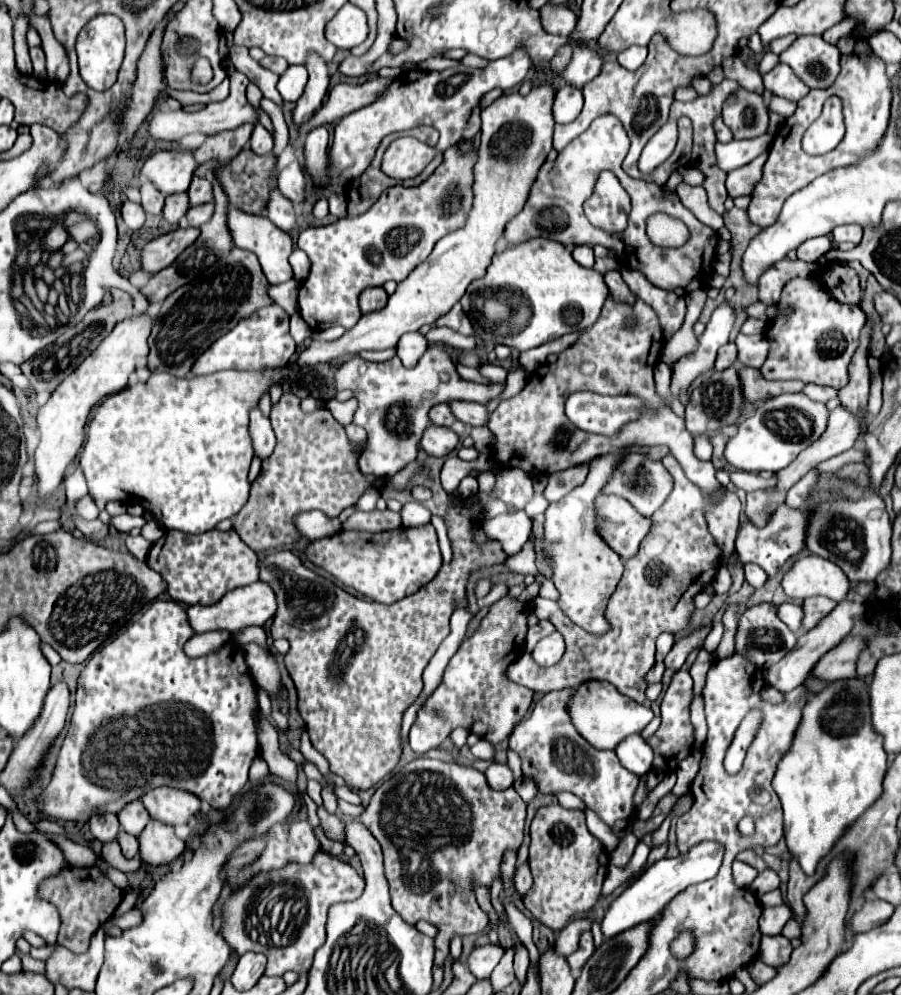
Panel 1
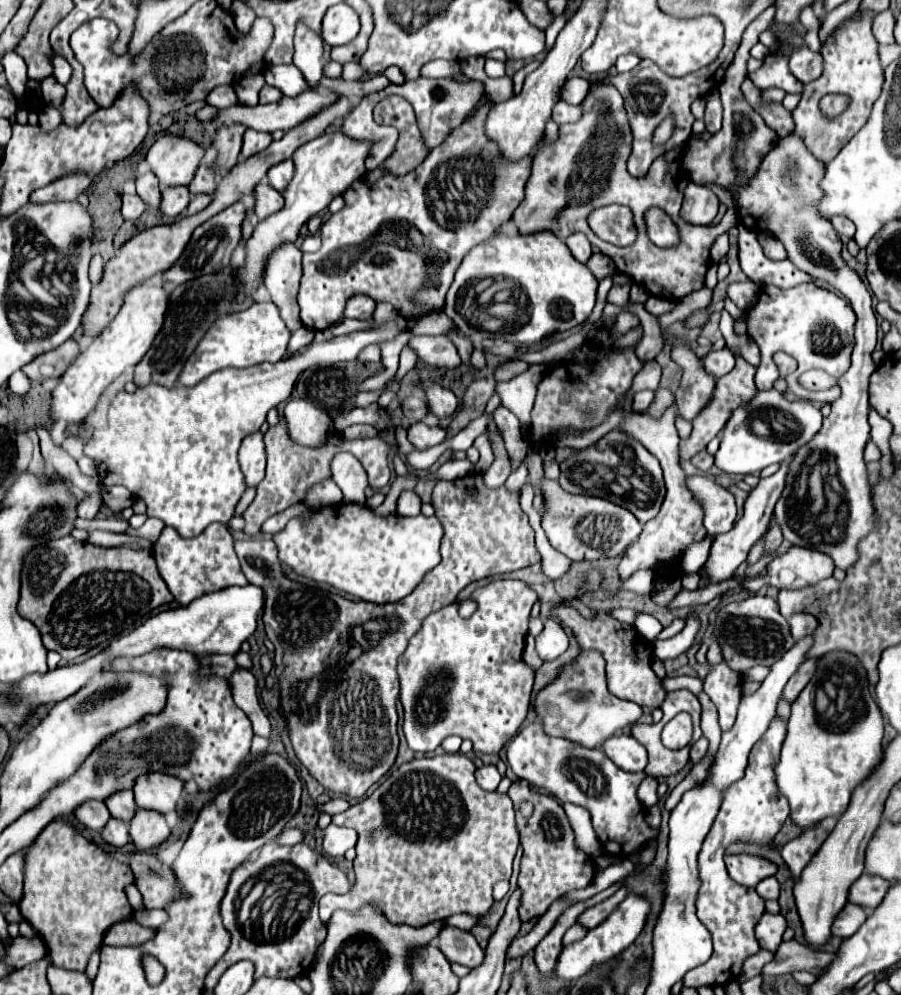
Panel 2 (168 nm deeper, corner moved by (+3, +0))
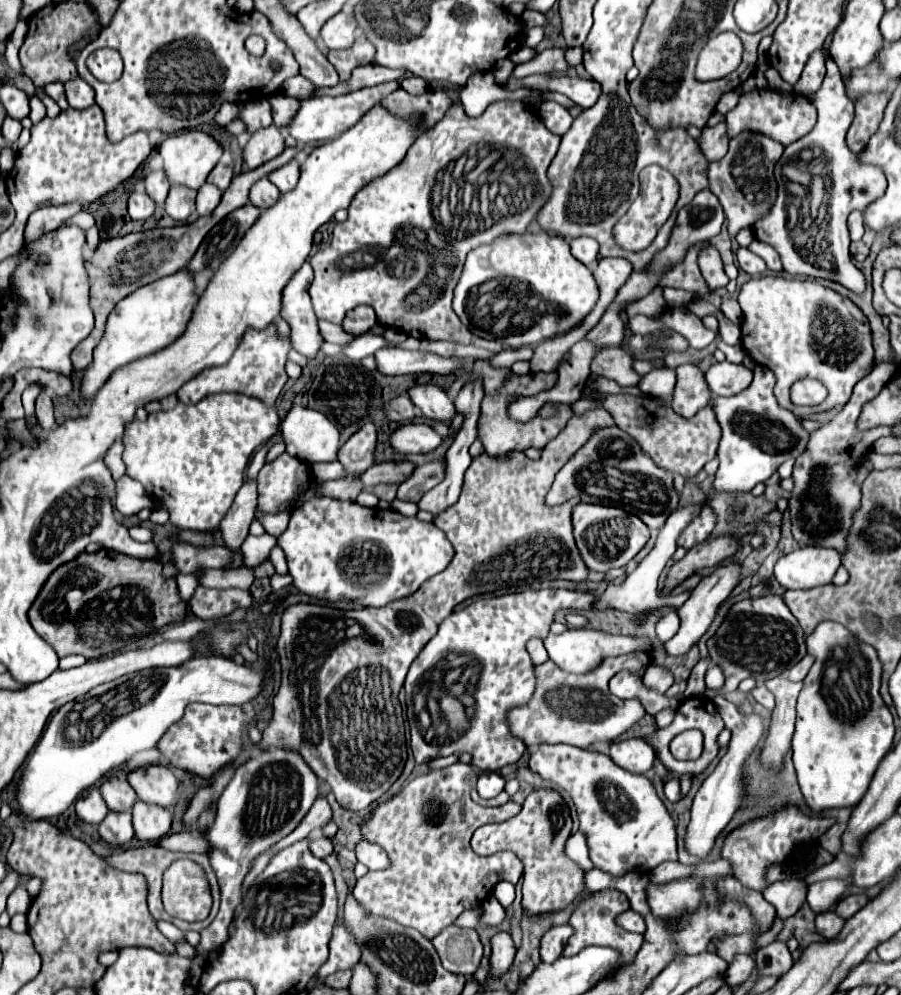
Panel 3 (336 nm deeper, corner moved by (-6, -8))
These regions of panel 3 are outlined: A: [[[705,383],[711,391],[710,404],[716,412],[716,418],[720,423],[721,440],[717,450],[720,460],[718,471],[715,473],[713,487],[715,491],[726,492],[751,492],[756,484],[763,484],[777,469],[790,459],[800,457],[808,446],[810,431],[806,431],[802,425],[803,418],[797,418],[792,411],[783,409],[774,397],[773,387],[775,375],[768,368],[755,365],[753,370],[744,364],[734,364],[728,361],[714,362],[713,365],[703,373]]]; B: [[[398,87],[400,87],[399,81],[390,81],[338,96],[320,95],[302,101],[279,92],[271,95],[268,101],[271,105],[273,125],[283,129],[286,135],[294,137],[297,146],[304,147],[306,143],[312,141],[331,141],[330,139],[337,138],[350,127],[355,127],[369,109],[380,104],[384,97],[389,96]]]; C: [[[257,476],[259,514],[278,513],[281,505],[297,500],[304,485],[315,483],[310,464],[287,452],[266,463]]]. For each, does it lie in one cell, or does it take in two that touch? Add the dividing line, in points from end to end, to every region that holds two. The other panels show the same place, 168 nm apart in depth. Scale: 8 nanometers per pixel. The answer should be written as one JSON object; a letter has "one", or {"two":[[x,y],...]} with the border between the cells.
{"A":{"two":[[753,370],[750,383],[740,392],[731,396],[711,394]]},"B":{"two":[[301,101],[293,115],[284,129]]},"C":"one"}

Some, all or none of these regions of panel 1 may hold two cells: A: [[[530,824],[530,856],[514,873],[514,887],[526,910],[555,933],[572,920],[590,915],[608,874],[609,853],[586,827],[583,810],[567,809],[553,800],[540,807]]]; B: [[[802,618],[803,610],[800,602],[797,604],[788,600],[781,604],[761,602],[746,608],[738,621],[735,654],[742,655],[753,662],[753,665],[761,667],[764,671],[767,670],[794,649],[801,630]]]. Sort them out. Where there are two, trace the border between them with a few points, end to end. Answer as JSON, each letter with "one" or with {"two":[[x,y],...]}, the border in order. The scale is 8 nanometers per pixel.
{"A":{"two":[[528,861],[532,883],[521,896]]},"B":{"two":[[776,604],[774,606],[776,615],[797,633]]}}

